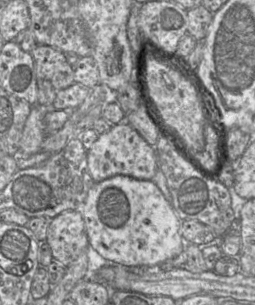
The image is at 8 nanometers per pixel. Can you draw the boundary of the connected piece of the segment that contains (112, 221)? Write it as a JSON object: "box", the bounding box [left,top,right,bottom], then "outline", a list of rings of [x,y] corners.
{"box":[76,175,185,267],"outline":[[[116,175],[95,183],[76,210],[83,217],[90,246],[113,264],[124,267],[160,266],[178,257],[185,248],[180,234],[181,220],[152,180]]]}

